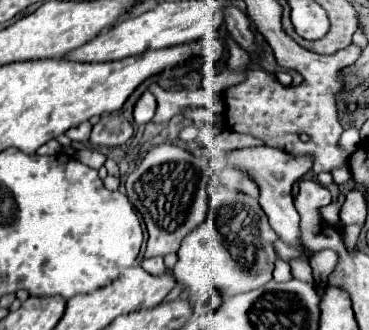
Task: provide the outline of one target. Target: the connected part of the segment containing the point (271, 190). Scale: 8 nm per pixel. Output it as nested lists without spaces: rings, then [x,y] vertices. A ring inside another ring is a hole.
[[[260,146],[260,148],[246,148],[246,150],[236,150],[230,152],[230,162],[238,168],[244,168],[258,184],[260,184],[260,206],[264,208],[264,212],[270,218],[270,226],[274,226],[274,230],[278,232],[278,238],[282,242],[286,242],[288,246],[296,248],[302,256],[310,256],[310,252],[306,252],[298,240],[300,236],[300,214],[294,206],[294,198],[292,198],[292,186],[296,180],[300,180],[304,174],[308,174],[312,170],[314,158],[310,154],[306,156],[294,156],[290,152],[278,150],[278,148],[270,148],[270,146]]]

